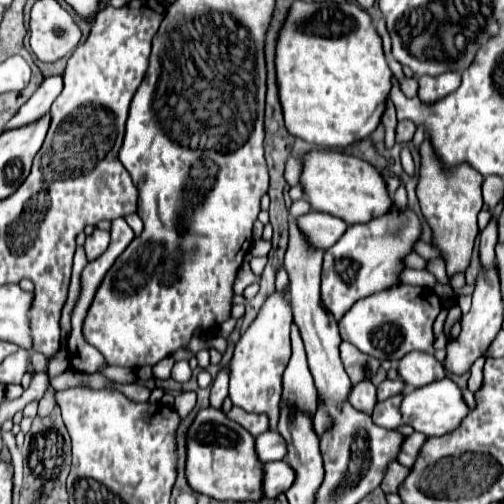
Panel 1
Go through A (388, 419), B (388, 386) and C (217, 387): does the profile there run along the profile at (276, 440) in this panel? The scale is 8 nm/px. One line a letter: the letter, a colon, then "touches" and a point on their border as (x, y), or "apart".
A: apart
B: apart
C: apart

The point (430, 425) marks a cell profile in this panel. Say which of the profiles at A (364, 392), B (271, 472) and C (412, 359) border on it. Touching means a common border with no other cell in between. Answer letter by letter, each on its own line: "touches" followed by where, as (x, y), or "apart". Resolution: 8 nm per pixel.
A: apart
B: apart
C: touches (427, 383)

